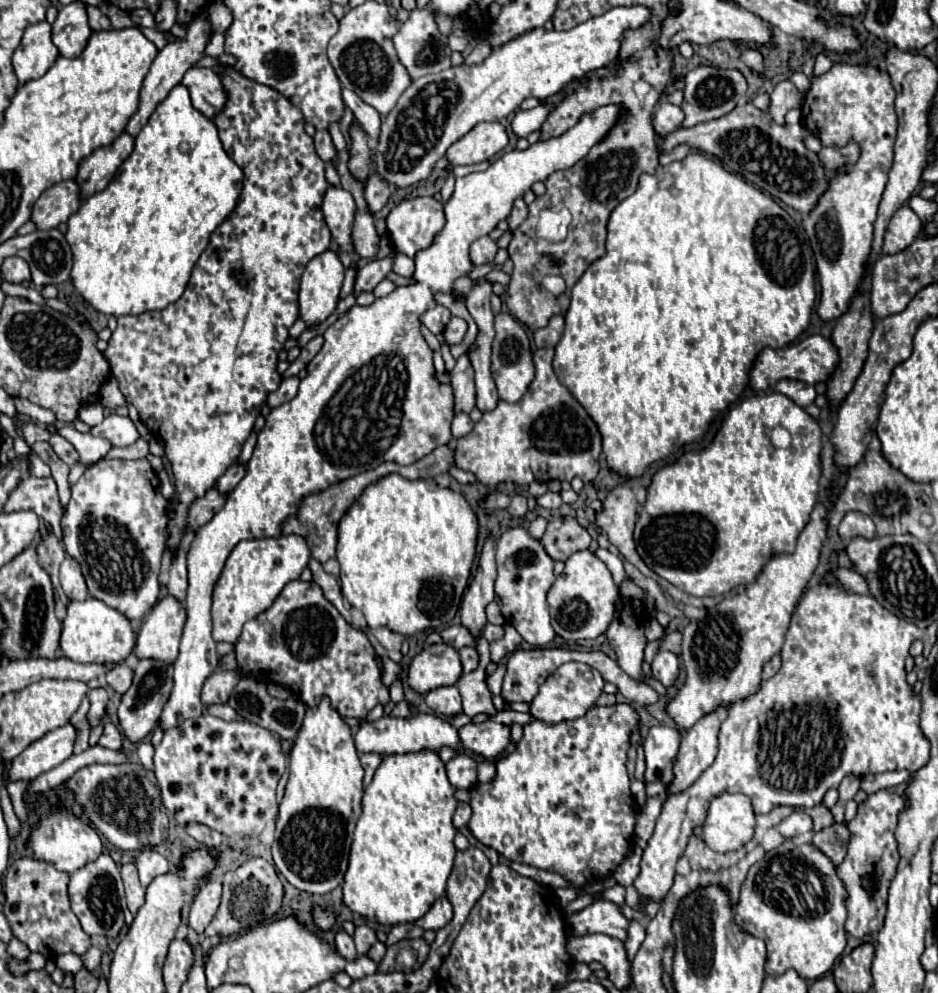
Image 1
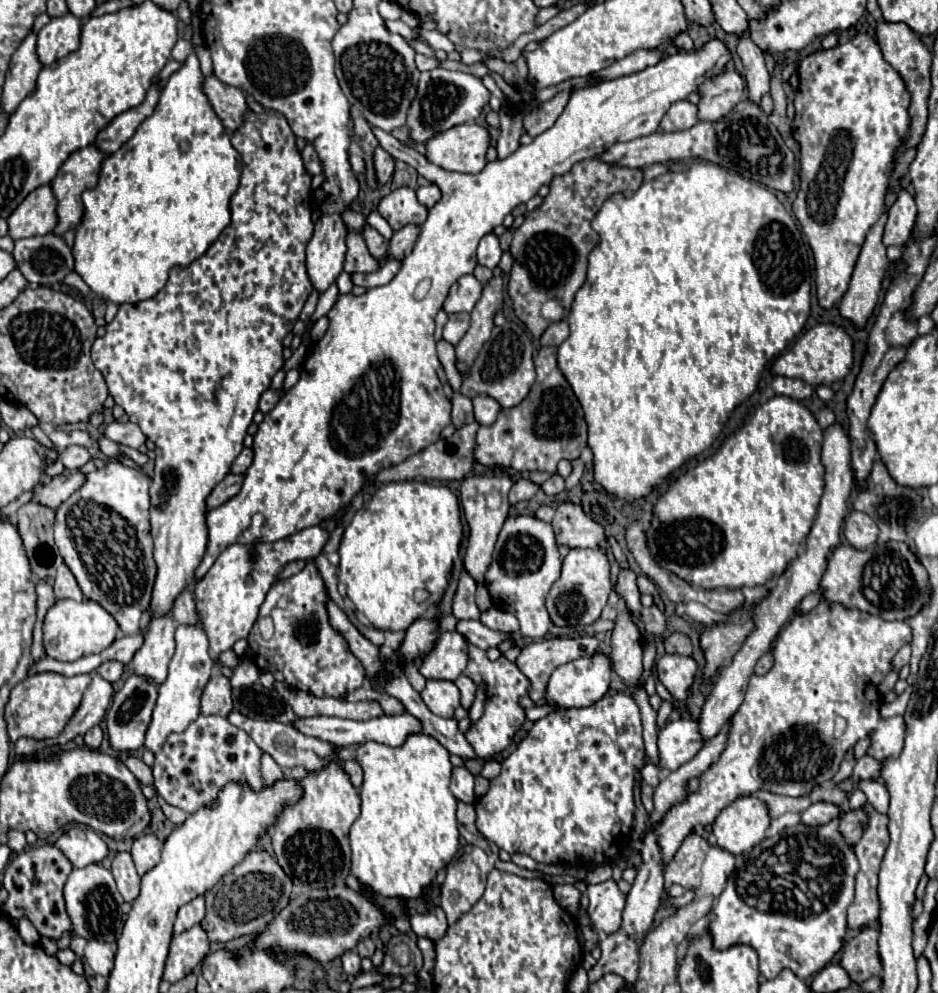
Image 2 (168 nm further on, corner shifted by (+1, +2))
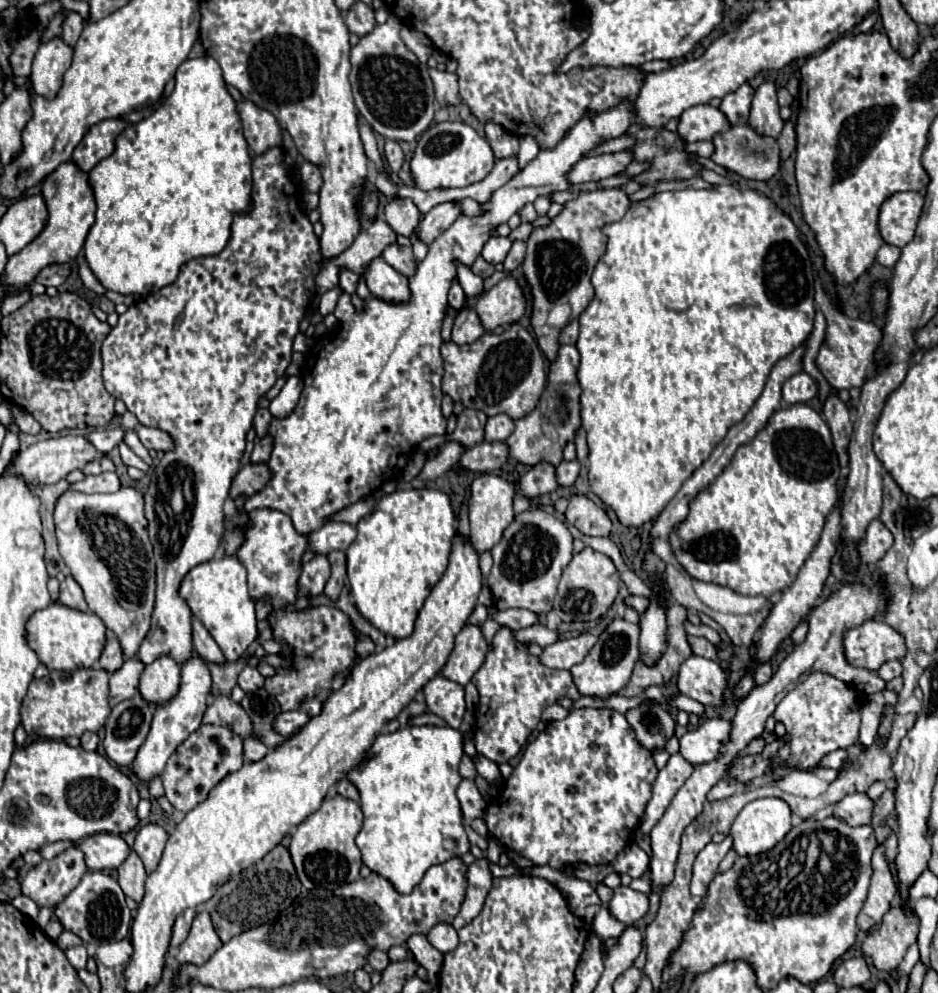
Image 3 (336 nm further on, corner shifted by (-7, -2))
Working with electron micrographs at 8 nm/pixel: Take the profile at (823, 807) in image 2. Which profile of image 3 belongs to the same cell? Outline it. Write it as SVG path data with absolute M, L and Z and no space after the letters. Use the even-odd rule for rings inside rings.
M856 792L836 804L834 816L842 818L850 826L862 826L872 822L872 808L874 808L874 800L868 798L868 794L864 792Z

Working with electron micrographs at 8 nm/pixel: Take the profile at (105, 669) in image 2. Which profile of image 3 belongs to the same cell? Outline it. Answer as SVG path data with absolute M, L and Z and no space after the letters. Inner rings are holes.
M108 632L106 636L106 644L104 644L104 652L100 656L100 668L108 670L108 672L114 672L122 666L124 662L124 656L122 656L122 650L120 650L120 644L116 640L116 636L112 632Z

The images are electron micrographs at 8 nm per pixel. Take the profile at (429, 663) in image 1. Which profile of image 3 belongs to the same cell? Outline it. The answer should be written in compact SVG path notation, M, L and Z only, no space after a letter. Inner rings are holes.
M466 624L456 636L456 646L442 674L464 686L482 666L486 652L488 652L488 644L482 634L482 628L474 624Z

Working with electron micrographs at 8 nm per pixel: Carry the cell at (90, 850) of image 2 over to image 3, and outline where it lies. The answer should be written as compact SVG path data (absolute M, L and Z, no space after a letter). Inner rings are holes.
M94 834L78 842L80 850L86 854L86 864L90 870L112 870L118 868L130 854L128 844L118 834Z

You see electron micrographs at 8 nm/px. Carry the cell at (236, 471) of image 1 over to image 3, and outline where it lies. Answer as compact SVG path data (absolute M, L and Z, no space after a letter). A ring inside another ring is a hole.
M266 434L264 438L260 438L260 442L254 446L254 452L252 452L252 456L250 456L250 462L268 462L268 458L270 458L270 454L272 454L272 436L270 434Z

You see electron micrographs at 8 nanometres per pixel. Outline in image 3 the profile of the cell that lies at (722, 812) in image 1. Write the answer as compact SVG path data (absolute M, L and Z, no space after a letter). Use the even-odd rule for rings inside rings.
M758 798L742 808L742 812L736 816L732 824L732 838L734 838L734 850L738 856L752 856L766 852L774 848L792 828L792 812L790 806L780 798Z

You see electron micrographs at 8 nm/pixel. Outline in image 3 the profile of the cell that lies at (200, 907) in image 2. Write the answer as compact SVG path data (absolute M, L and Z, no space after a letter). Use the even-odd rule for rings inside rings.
M188 908L188 910L184 910L184 912L176 918L174 928L172 928L170 948L178 948L178 946L186 940L186 936L188 936L188 932L190 932L190 926L192 926L194 916L196 916L196 910L190 910L190 908Z

